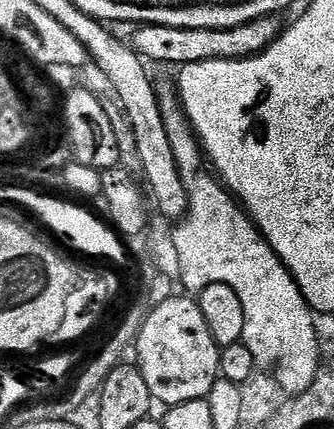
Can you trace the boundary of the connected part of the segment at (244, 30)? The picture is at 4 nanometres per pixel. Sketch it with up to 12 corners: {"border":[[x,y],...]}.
{"border":[[283,23],[236,28],[137,27],[147,63],[250,58],[278,41]]}

